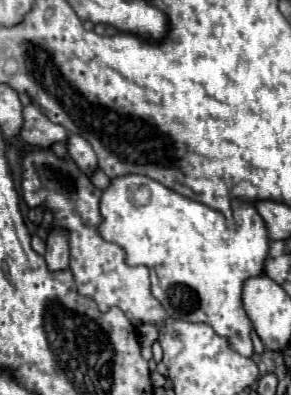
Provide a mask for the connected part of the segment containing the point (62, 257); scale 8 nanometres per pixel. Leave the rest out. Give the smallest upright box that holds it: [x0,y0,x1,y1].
[45,230,69,272]

